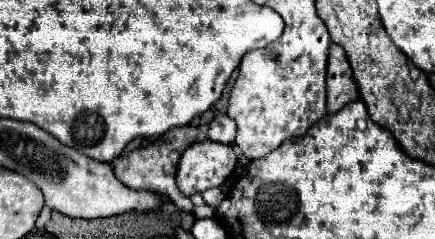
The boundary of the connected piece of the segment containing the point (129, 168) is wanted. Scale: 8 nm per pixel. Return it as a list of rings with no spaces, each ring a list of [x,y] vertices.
[[[185,124],[185,126],[177,126],[177,128],[171,128],[169,132],[165,132],[161,138],[157,138],[155,142],[147,144],[147,146],[141,146],[137,150],[133,150],[131,154],[123,156],[123,158],[117,158],[113,162],[115,166],[115,174],[117,178],[133,188],[133,190],[151,190],[151,192],[159,192],[163,196],[167,196],[173,204],[177,204],[177,208],[185,210],[185,212],[191,212],[193,210],[193,204],[191,200],[179,192],[177,184],[175,184],[175,174],[177,174],[177,164],[179,164],[179,158],[181,154],[185,152],[185,148],[189,148],[193,142],[197,140],[197,128],[191,126],[191,124]]]

